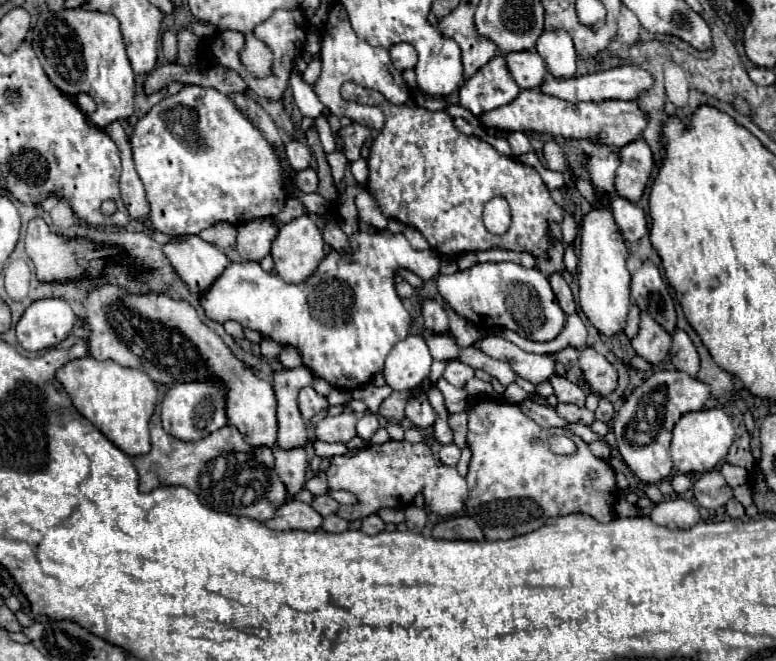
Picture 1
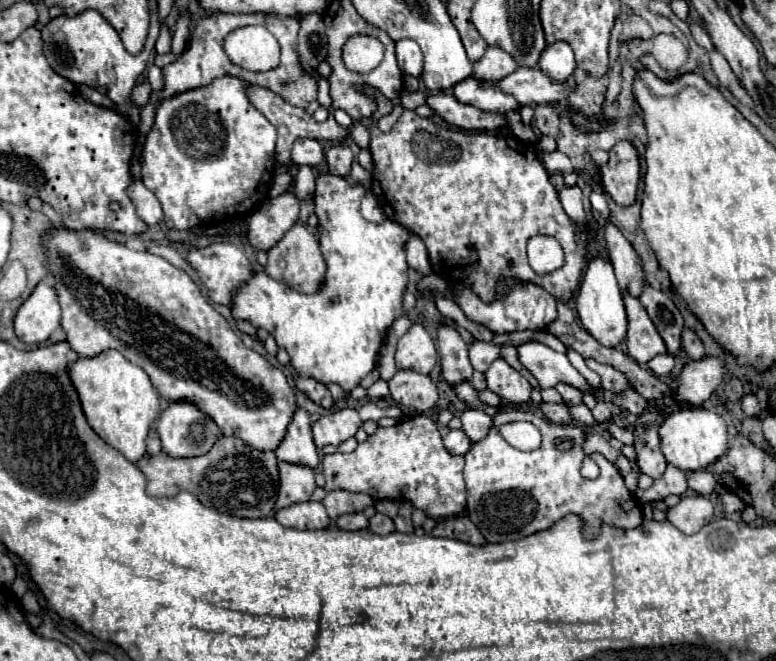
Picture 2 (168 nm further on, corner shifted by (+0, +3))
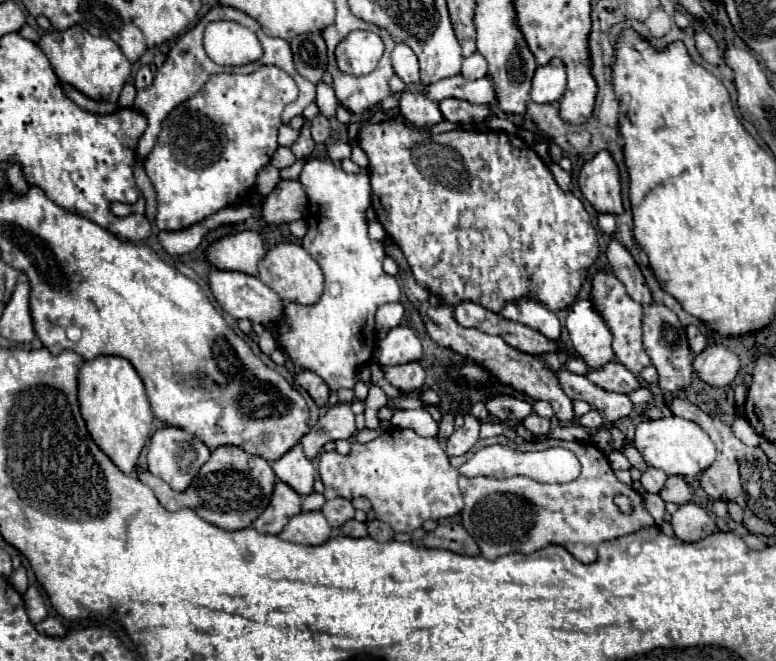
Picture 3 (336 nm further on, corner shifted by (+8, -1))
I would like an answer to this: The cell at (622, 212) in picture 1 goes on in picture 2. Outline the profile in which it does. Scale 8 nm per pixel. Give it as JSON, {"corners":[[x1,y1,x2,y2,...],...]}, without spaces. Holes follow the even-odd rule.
{"corners":[[559,151,541,153,541,161,543,161,545,169,547,169,551,175,557,173,557,171,561,171,561,173,571,173,571,171,573,171,573,165,569,165,565,159,567,159,567,157,565,157,563,153,559,153]]}

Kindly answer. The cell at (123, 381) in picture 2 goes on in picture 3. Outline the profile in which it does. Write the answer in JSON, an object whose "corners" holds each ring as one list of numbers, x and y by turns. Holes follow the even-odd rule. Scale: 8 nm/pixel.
{"corners":[[99,355,91,361,83,361,77,373,77,389,81,415,87,423,89,435,123,473,133,473,139,453,153,427,149,399,135,367,127,359,115,355]]}

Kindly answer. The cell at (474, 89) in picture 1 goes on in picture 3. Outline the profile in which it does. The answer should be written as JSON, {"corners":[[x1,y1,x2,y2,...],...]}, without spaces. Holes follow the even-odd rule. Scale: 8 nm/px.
{"corners":[[443,99,439,103,441,107,441,113,447,121,453,121,453,123,483,123,487,121,493,111,491,107,485,107,485,105,475,105,475,103,469,103,469,101,463,101,463,99]]}

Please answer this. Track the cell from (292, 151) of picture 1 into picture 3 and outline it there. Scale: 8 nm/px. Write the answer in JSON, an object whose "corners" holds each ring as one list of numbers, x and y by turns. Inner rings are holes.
{"corners":[[305,119,305,125,303,125,303,129,301,129,301,135,299,135,297,141,291,145,291,151,293,151,293,155,295,155,297,159,307,159,307,157,311,157,313,149,315,149,315,143,313,143,311,133,309,133,309,121]]}

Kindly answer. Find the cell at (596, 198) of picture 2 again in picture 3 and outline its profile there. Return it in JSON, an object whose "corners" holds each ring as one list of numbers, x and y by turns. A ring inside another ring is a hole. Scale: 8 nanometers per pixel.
{"corners":[[599,214,598,226,600,230,608,235,612,235,616,230,615,215,612,214]]}

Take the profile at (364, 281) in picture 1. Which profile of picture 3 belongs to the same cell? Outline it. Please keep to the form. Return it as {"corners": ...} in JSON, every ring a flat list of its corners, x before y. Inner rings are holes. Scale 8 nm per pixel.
{"corners":[[307,159,299,183,309,199,305,217,309,229,301,245,315,259,323,259,325,291,315,305,285,303,283,319,267,327,273,331,279,349,287,353,295,367,317,373,331,391,353,389,361,367,371,361,375,351,377,307,399,301,401,287,397,277,383,271,385,249,381,241,373,241,367,235,365,211,371,205,369,175,351,175,331,161]]}

